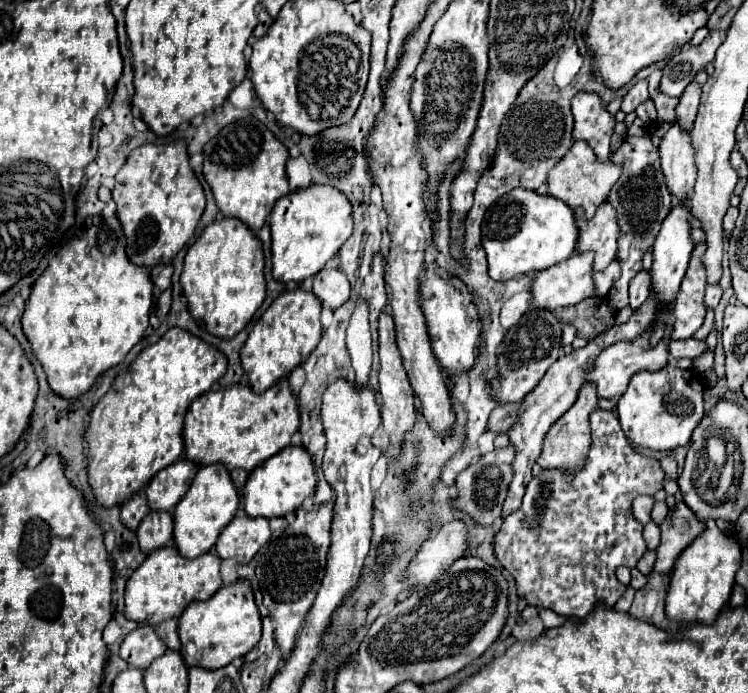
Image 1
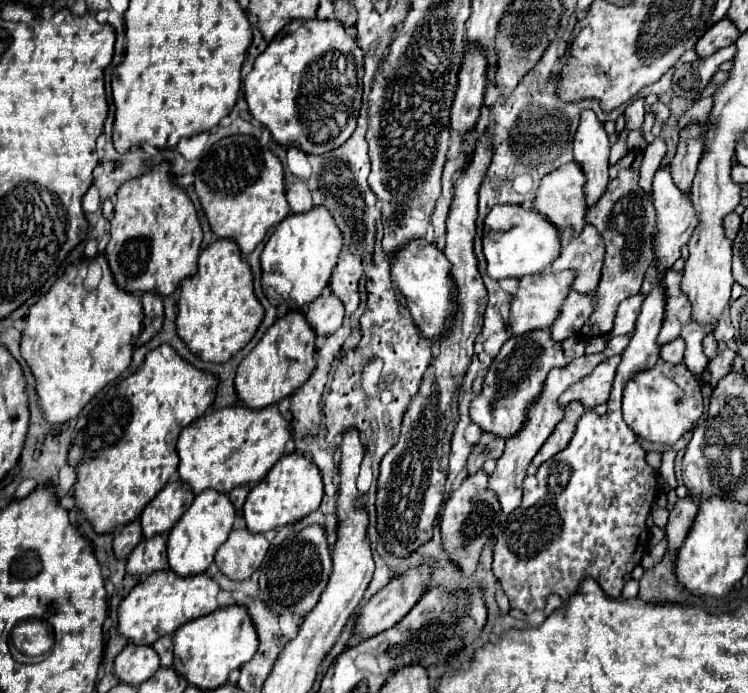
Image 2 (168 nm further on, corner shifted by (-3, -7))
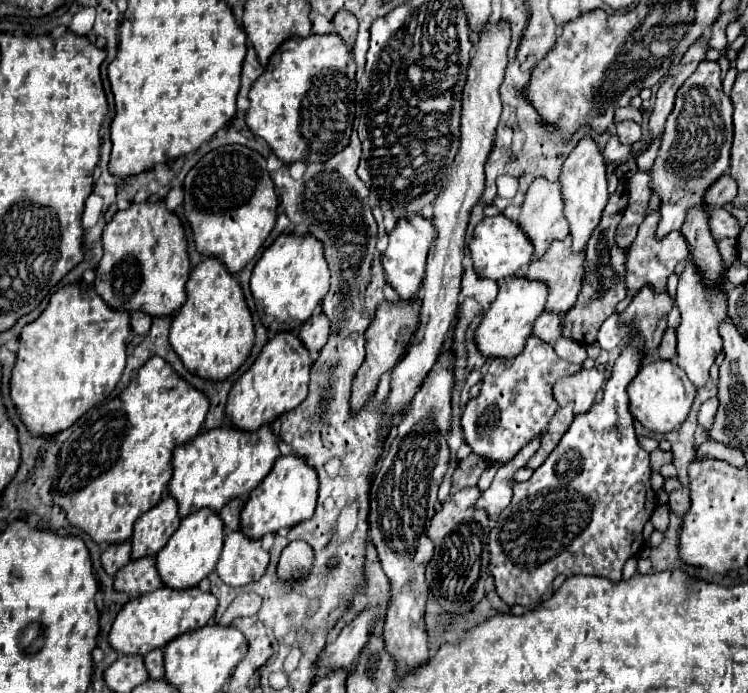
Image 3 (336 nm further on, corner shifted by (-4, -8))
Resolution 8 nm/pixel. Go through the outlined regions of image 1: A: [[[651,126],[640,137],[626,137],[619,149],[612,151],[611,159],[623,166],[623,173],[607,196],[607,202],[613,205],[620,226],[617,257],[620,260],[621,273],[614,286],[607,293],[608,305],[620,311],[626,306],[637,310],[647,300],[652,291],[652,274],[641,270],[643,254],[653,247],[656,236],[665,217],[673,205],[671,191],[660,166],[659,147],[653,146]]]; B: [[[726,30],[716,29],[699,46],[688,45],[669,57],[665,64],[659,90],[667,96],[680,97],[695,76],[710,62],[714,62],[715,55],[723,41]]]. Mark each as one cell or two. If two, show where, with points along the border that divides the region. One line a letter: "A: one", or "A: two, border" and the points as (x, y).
A: two, border (640, 269), (628, 283), (627, 300), (629, 304)
B: one

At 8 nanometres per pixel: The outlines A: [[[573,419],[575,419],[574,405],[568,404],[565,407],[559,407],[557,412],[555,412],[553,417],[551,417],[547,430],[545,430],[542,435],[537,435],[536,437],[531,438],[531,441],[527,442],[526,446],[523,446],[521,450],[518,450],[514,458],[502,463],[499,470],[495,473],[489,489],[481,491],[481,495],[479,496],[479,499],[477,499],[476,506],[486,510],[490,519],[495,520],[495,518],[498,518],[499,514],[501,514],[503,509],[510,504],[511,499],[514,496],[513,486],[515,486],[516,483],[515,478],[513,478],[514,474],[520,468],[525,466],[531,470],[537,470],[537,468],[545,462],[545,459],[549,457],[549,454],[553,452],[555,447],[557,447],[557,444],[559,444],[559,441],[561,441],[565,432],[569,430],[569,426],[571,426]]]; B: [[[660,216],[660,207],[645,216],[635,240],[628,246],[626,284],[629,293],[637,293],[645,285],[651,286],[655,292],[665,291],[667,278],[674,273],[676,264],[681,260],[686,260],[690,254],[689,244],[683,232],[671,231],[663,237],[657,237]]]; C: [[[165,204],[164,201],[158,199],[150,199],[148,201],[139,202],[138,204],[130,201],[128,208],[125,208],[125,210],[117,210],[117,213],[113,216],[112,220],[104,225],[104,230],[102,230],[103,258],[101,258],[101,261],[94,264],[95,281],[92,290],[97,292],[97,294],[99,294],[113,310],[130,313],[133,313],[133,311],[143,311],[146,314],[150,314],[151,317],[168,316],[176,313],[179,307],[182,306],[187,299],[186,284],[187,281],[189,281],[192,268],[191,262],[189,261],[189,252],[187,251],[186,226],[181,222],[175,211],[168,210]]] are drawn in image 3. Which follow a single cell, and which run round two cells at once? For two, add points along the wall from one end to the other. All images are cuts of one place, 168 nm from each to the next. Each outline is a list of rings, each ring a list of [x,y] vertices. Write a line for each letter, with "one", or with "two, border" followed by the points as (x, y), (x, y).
A: two, border (542, 435), (538, 448), (526, 462), (526, 465)
B: one
C: one

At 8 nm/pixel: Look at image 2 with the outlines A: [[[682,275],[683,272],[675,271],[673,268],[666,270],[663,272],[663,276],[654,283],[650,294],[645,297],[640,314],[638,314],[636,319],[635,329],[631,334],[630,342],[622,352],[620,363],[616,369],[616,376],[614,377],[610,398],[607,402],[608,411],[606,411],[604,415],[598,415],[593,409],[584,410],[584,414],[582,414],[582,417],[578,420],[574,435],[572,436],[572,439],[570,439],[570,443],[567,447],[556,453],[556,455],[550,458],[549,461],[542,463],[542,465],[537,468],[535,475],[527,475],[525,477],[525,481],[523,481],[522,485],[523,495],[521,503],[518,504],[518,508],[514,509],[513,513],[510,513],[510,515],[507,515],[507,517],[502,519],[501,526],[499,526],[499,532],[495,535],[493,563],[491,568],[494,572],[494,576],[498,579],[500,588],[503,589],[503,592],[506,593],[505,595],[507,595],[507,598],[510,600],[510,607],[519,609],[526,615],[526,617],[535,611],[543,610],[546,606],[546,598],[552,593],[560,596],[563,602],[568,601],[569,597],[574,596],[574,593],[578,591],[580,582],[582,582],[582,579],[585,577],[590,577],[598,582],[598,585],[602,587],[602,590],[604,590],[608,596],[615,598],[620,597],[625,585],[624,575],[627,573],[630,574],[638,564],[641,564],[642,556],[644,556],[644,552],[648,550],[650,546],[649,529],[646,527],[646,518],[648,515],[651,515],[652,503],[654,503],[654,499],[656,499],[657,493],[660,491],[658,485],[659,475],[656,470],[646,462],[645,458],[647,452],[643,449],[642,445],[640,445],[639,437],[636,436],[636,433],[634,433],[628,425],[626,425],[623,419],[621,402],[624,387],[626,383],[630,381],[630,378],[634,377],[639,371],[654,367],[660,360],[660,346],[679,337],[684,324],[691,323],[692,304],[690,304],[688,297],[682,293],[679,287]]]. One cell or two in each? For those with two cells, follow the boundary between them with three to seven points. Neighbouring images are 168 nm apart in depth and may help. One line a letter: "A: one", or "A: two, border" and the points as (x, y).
A: two, border (658, 281), (664, 289), (664, 311), (662, 313), (659, 333), (655, 339), (659, 346)

